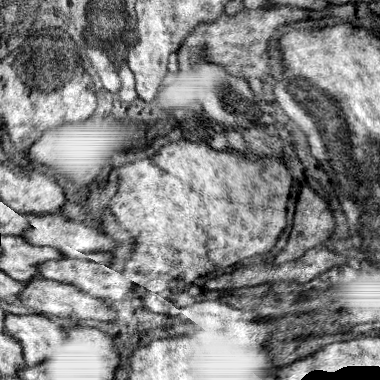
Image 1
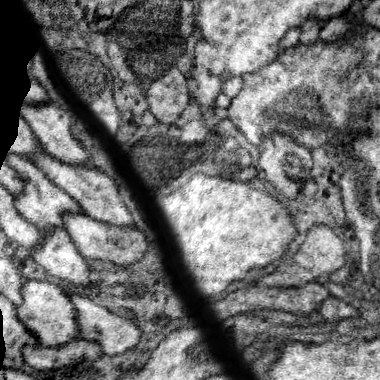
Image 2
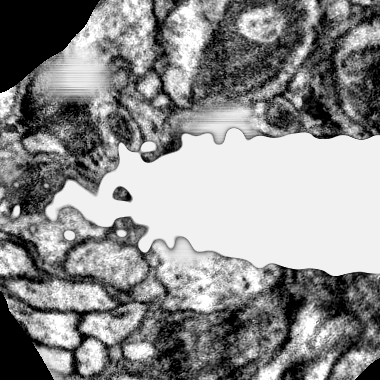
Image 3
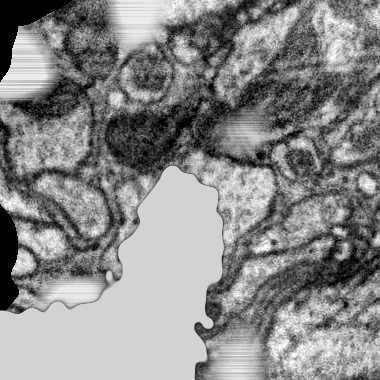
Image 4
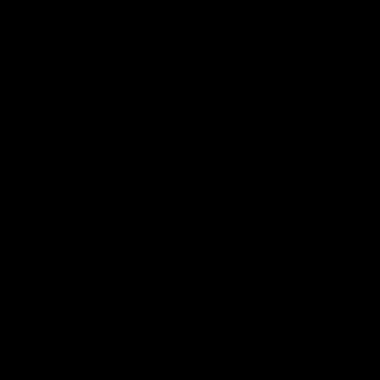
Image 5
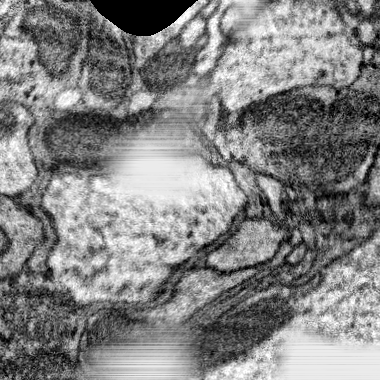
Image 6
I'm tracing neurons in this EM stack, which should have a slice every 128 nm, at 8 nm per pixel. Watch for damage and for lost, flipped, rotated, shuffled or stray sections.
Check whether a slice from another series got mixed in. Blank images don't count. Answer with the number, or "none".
none

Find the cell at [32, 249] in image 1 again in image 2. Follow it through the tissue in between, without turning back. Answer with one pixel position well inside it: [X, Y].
[41, 203]

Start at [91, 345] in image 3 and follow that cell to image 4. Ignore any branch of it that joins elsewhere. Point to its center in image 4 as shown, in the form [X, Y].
[21, 263]

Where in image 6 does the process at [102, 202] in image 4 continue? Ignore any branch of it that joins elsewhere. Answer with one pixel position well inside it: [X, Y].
[17, 223]

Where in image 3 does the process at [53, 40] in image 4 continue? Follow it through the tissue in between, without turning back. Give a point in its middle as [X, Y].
[36, 142]

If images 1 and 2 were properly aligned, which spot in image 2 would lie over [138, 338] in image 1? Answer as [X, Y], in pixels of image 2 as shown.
[177, 327]

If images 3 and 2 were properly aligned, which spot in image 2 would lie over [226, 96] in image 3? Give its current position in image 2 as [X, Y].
[273, 130]

